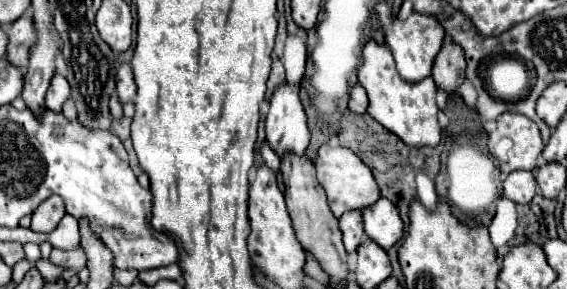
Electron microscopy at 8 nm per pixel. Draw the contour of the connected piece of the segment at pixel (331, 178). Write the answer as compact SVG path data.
M323 144L317 152L317 180L327 192L329 208L339 218L347 210L361 210L365 206L371 206L379 198L379 186L375 186L375 178L371 170L345 146L329 146Z

